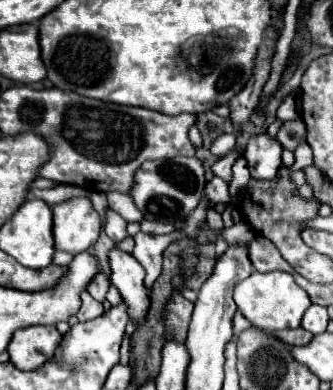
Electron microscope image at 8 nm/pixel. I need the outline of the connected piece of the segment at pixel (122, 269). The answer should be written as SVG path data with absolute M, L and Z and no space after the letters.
M119 246L109 250L109 266L111 266L111 284L119 288L123 302L129 306L131 320L141 324L149 310L149 296L143 286L145 270L133 258L133 254L123 252Z

